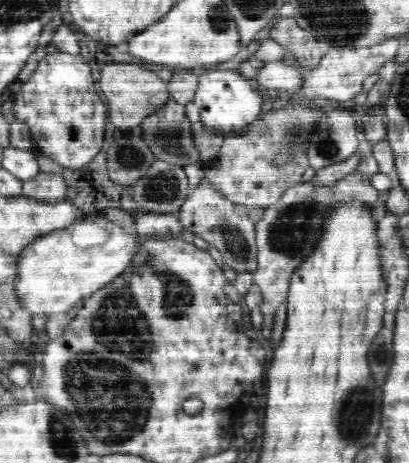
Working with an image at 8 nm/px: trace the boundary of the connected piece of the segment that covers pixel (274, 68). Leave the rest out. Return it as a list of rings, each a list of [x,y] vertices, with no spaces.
[[[281,60],[265,63],[253,81],[269,97],[291,94],[302,87],[301,71],[297,67],[282,63]]]

